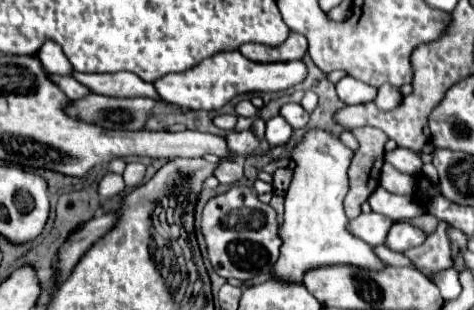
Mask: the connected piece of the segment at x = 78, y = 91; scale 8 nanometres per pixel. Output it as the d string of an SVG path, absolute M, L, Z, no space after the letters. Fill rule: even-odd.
M52 75L52 79L54 79L54 83L58 83L60 85L60 89L72 99L72 101L78 101L78 99L82 99L82 97L86 97L88 93L92 93L86 85L82 85L82 83L78 83L74 77L62 77L62 75Z

